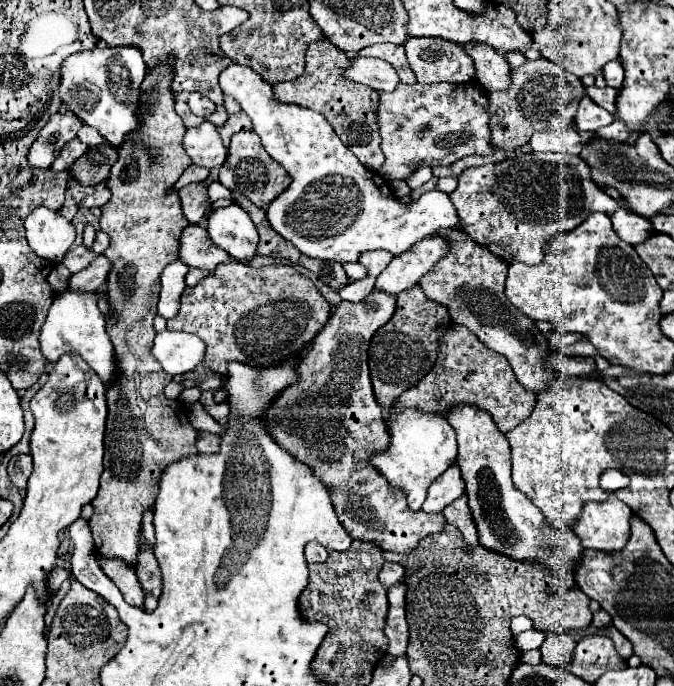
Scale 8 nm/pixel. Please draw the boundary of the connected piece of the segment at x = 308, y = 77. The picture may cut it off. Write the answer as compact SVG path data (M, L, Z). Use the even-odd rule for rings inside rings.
M318 40L308 46L306 50L306 68L304 74L290 82L278 82L278 86L272 86L274 100L282 104L296 104L310 110L316 110L322 114L330 126L336 130L340 140L356 154L356 158L368 168L378 170L384 162L384 154L380 150L380 132L378 132L378 118L374 114L374 106L378 100L378 94L370 90L368 86L362 86L358 82L352 82L344 76L344 66L350 60L346 54L338 48L334 48L330 42Z

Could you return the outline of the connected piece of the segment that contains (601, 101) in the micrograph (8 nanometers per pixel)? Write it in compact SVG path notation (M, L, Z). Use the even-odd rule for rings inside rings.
M590 86L590 88L586 88L586 96L590 96L598 106L606 108L612 116L616 116L616 96L618 96L618 92L614 88Z

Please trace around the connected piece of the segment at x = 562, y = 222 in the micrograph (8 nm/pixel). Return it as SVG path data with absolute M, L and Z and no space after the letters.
M528 152L516 160L506 160L500 164L466 168L458 176L458 186L452 192L452 204L456 206L456 214L462 230L466 230L466 234L476 244L490 250L506 264L522 262L530 266L542 262L542 250L554 234L574 230L592 212L612 214L618 208L614 198L610 198L606 192L600 192L594 184L590 184L588 174L580 174L578 156L542 154L542 152Z

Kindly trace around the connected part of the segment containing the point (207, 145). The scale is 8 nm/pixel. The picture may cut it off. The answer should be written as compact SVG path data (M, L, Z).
M204 120L200 126L188 128L184 136L184 148L192 162L206 168L216 168L226 162L226 146L216 126Z

